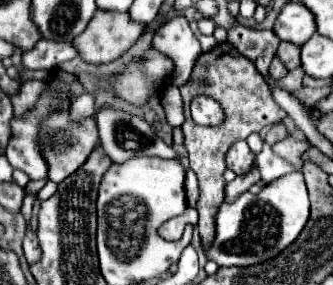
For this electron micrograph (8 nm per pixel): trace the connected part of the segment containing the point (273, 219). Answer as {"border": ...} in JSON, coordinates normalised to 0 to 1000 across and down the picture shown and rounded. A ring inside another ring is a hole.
{"border":[[[853,611],[799,646],[775,681],[733,674],[703,709],[661,723],[649,758],[649,842],[619,898],[655,933],[763,933],[817,912],[901,828],[925,758],[931,702],[907,611]]]}

